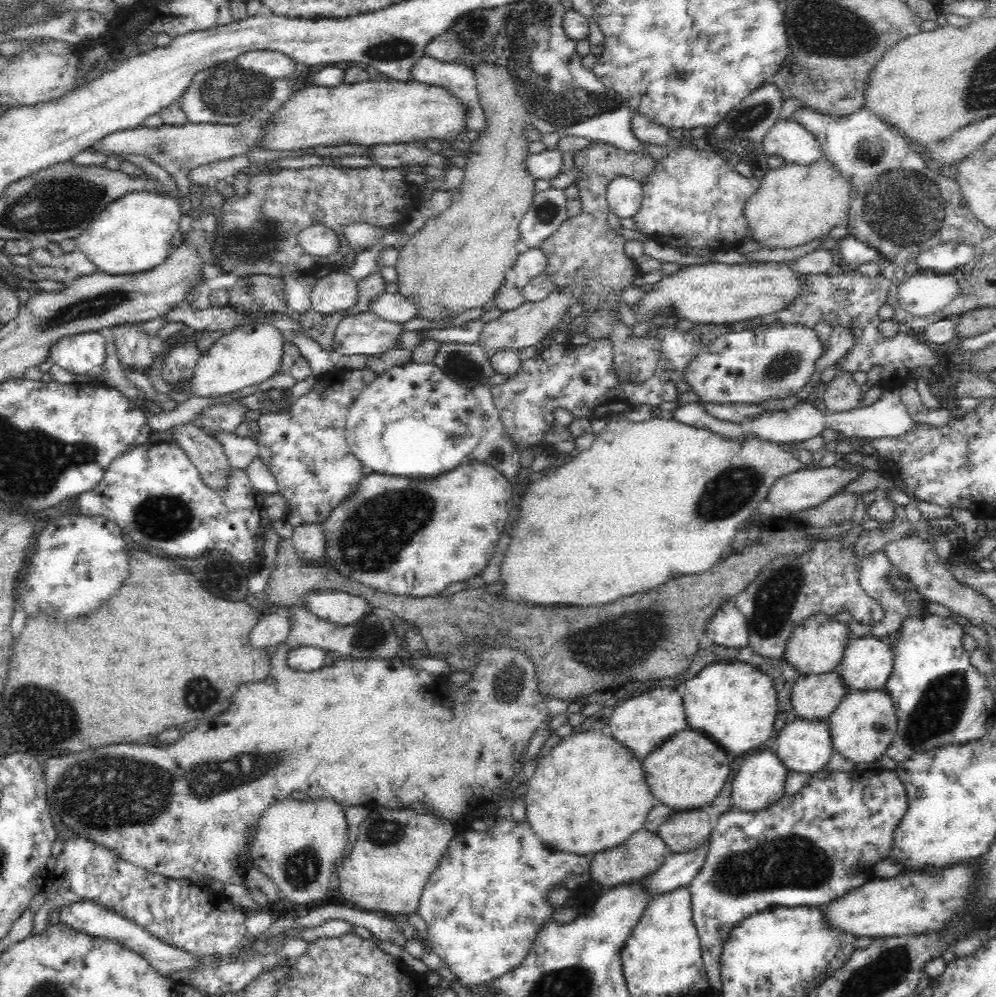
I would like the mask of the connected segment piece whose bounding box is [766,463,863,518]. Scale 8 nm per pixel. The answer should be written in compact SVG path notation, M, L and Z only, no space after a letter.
M835 464L830 467L800 469L778 478L766 494L766 499L772 504L771 517L790 517L794 512L808 510L822 504L826 498L840 493L852 480L855 480L863 471L861 467Z

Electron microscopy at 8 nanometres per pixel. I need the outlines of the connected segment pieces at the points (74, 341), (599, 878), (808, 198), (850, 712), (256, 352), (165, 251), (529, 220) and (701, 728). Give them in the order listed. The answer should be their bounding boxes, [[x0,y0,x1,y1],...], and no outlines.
[[48,331,105,375],[591,829,670,889],[744,158,853,248],[827,688,897,764],[189,322,283,398],[74,192,182,276],[519,187,567,249],[683,660,778,760]]

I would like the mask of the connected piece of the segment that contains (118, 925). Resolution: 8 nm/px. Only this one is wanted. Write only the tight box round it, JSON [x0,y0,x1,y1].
[60,901,200,977]

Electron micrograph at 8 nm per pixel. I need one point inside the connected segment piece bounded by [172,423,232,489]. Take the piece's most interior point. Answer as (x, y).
(208, 456)

